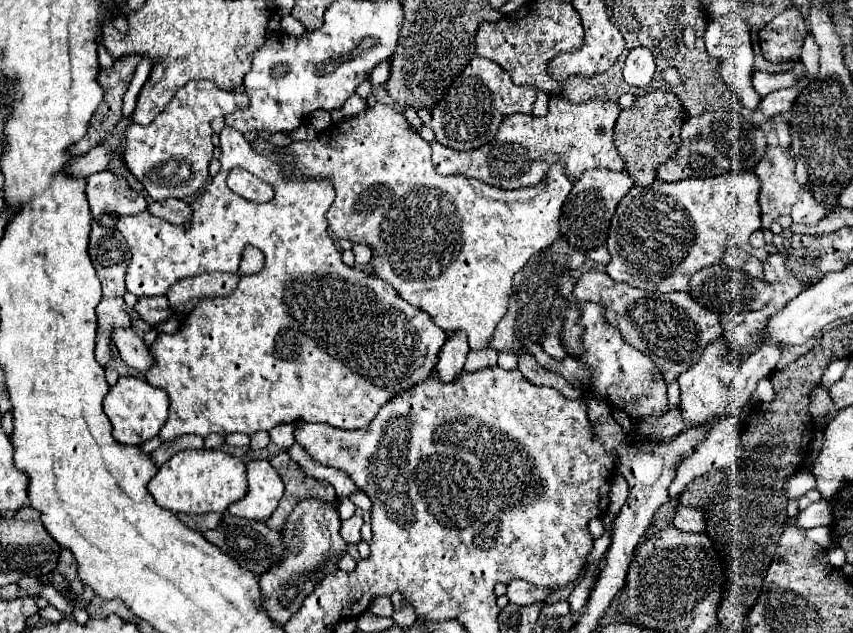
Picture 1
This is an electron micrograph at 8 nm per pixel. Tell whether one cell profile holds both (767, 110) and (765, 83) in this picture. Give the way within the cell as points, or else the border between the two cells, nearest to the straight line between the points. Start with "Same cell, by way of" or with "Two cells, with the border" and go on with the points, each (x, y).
Two cells, with the border (761, 97), (768, 96), (768, 94), (779, 89), (794, 87), (806, 73)

